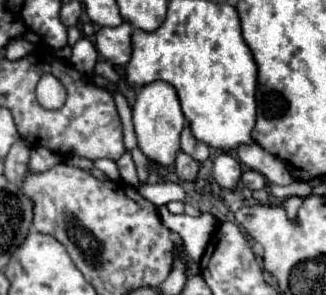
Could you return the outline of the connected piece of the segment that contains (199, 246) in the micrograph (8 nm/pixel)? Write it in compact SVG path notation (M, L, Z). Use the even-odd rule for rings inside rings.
M159 206L159 216L161 216L161 222L169 230L173 230L173 232L177 232L181 236L191 260L201 262L201 256L207 250L209 240L213 236L215 216L207 214L207 212L201 214L199 218L193 218L193 216L187 216L187 214L175 216L165 206Z

